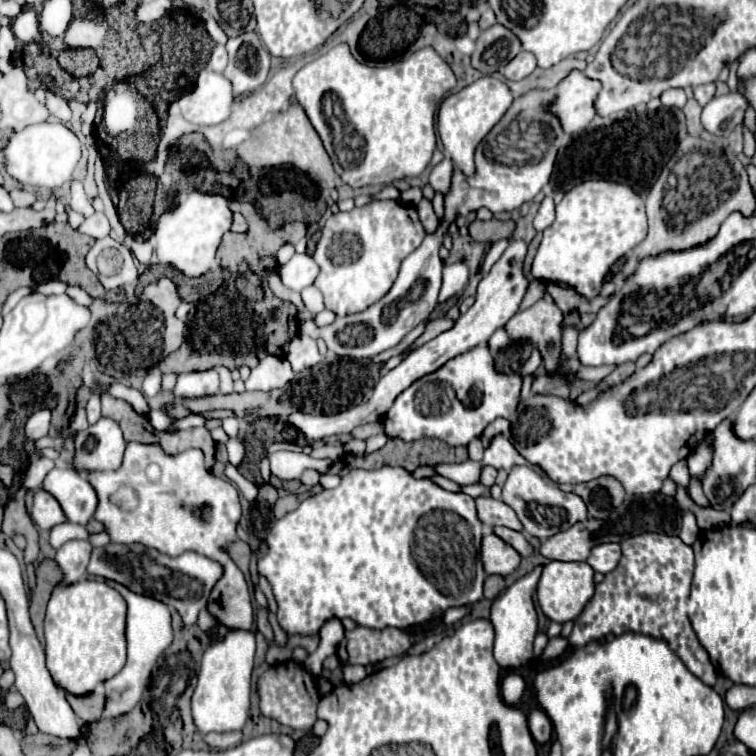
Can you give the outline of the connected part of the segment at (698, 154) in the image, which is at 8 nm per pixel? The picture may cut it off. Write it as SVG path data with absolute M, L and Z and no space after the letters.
M693 145L679 147L673 155L673 161L665 165L665 171L651 187L647 201L647 219L649 233L647 237L631 251L623 275L629 277L635 273L635 265L639 265L645 257L655 257L665 251L685 251L713 239L721 227L721 223L733 213L739 211L745 217L755 213L755 197L747 179L747 171L739 159L731 151L725 149L709 149L709 145Z

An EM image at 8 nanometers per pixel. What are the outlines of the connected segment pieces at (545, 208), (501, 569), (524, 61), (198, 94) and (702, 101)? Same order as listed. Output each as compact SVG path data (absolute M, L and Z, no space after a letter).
M547 195L547 197L543 199L543 203L539 205L537 215L535 215L535 229L537 229L537 231L547 229L547 227L553 223L553 219L555 219L555 203L553 203L553 197Z
M495 533L483 537L481 561L487 575L505 577L519 567L519 559L519 553L511 545L505 545L505 541L501 541Z
M521 51L513 61L509 61L509 65L505 67L505 79L509 81L521 81L525 79L527 75L531 75L537 67L537 59L533 57L533 53L527 53L527 51Z
M203 69L195 81L193 91L183 95L183 99L177 103L183 117L195 125L205 127L223 123L231 115L233 105L231 81L221 73Z
M715 83L699 85L699 87L693 89L693 93L695 93L695 99L699 101L699 105L707 105L713 99L713 95L715 95Z

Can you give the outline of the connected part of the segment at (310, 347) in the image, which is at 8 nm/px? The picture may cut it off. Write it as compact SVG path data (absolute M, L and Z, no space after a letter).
M299 333L299 335L291 341L291 345L289 345L287 361L291 363L291 367L293 367L295 373L317 365L317 363L321 361L321 355L319 355L319 351L317 351L315 339Z

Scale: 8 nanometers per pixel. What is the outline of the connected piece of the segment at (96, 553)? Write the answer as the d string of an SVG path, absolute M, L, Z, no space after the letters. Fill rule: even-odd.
M109 543L105 547L93 547L89 565L89 575L97 575L103 579L113 579L133 593L147 595L153 599L159 599L179 611L185 625L195 625L197 615L201 607L207 605L209 593L217 585L217 581L223 577L223 565L219 561L213 561L205 555L199 555L195 551L187 551L177 557L169 557L165 553L159 553L157 549L149 549L141 543L135 545L121 545L121 543ZM121 551L127 551L125 557L119 557Z

